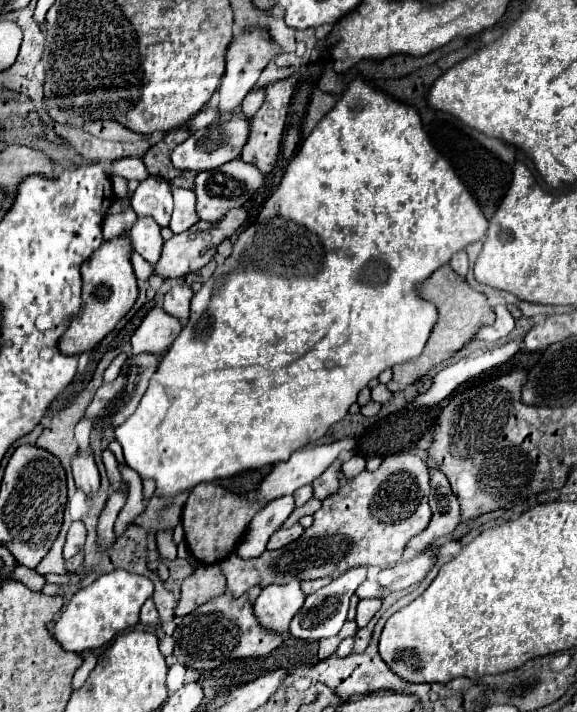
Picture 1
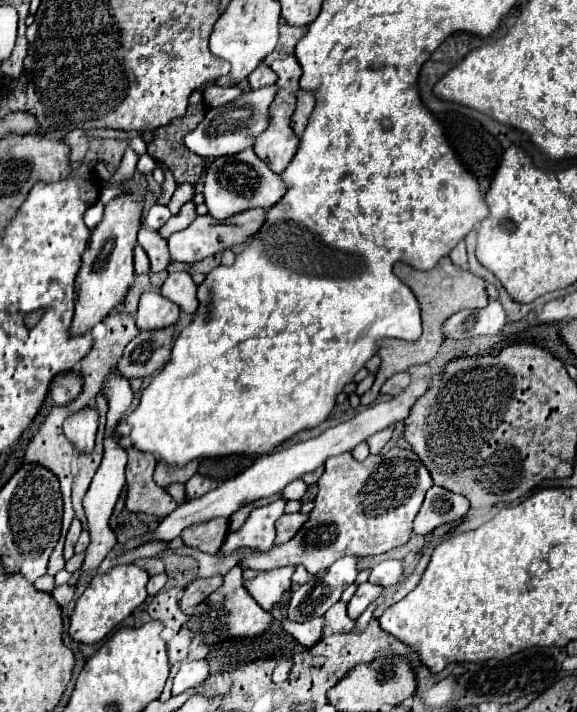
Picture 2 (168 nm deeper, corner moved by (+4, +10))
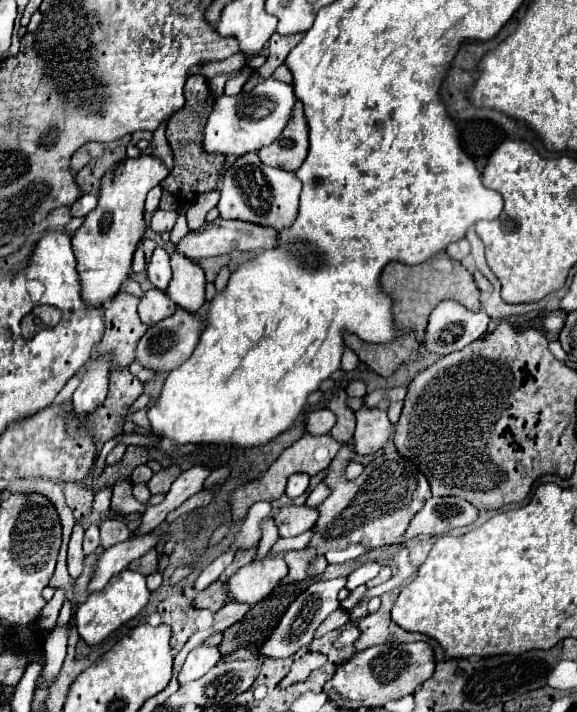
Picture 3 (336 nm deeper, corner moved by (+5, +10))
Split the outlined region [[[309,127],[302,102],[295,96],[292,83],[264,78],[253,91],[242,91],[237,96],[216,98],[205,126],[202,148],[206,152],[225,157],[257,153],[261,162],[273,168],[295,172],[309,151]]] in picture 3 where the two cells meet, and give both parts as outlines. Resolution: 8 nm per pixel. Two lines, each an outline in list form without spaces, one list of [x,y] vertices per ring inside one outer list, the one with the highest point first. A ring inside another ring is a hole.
[[[264,78],[253,87],[253,91],[242,91],[237,96],[221,95],[216,98],[213,110],[205,126],[202,148],[206,152],[225,157],[236,154],[243,156],[258,152],[275,142],[285,125],[291,120],[297,99],[292,83]]]
[[[296,101],[291,120],[275,142],[256,152],[263,164],[295,172],[309,151],[309,127],[302,102]]]

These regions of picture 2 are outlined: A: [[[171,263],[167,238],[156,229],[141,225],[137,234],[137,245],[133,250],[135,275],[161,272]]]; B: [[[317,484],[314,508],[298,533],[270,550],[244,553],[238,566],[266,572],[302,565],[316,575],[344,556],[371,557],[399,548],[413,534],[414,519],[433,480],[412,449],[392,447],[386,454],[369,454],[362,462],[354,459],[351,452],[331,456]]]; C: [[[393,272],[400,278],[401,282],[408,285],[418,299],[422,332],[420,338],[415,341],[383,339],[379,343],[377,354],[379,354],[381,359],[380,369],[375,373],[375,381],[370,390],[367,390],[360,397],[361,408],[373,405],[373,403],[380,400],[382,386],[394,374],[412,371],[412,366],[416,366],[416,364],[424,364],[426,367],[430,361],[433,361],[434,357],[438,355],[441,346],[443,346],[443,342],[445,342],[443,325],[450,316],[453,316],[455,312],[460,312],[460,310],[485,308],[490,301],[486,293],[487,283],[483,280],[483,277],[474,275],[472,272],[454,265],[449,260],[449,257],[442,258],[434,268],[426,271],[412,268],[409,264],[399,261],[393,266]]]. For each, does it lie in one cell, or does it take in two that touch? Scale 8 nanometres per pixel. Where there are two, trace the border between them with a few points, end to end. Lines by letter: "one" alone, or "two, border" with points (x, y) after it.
A: two, border (137, 245), (147, 255), (151, 270)
B: one
C: one

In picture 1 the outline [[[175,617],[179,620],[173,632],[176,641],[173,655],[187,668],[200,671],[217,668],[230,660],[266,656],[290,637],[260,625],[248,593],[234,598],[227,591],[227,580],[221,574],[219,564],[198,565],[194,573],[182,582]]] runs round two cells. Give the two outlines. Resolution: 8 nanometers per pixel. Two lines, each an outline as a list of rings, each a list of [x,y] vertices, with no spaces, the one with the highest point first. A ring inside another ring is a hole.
[[[219,564],[196,566],[194,573],[182,582],[181,595],[175,608],[176,619],[190,614],[226,591],[227,580],[221,574]]]
[[[229,591],[179,618],[173,634],[176,641],[174,657],[187,668],[200,671],[217,668],[230,660],[266,656],[290,637],[289,634],[280,634],[260,625],[254,615],[253,603],[248,599],[248,593],[234,598]]]

